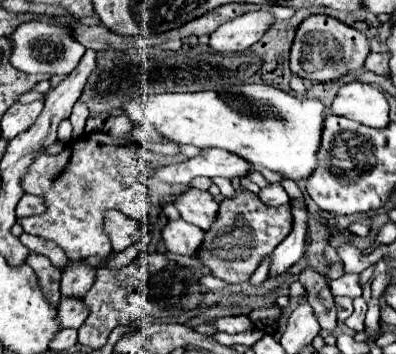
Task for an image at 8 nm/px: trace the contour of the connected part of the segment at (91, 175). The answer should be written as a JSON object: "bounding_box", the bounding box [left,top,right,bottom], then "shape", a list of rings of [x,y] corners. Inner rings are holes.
{"bounding_box":[19,132,153,260],"shape":[[[105,132],[83,134],[77,140],[67,142],[59,154],[41,152],[27,168],[21,184],[25,193],[43,197],[47,210],[41,216],[19,220],[19,224],[27,234],[57,242],[71,260],[89,258],[93,254],[109,256],[113,248],[109,234],[105,232],[105,212],[119,210],[125,216],[143,222],[153,210],[148,177],[137,168],[139,152],[141,142],[137,142],[133,134],[115,138]]]}

